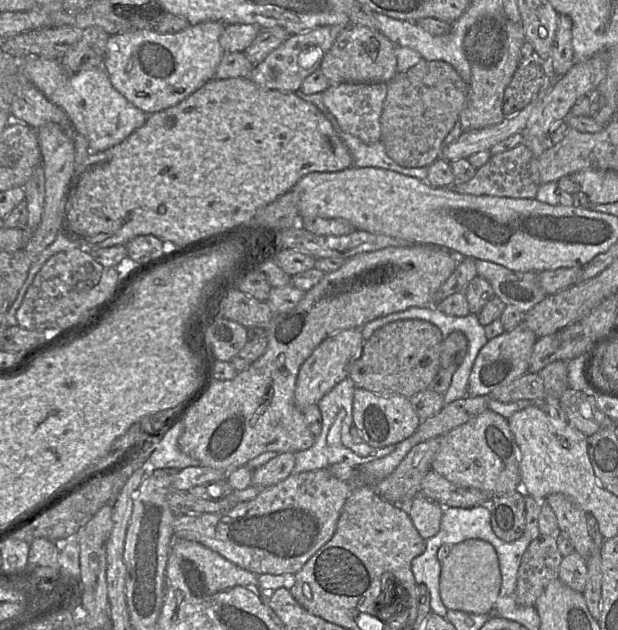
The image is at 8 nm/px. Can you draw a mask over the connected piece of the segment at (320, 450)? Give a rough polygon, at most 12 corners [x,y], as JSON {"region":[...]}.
{"region":[[345,378],[318,403],[314,444],[295,453],[292,473],[335,463],[364,465],[396,445],[351,436],[356,386]]}

